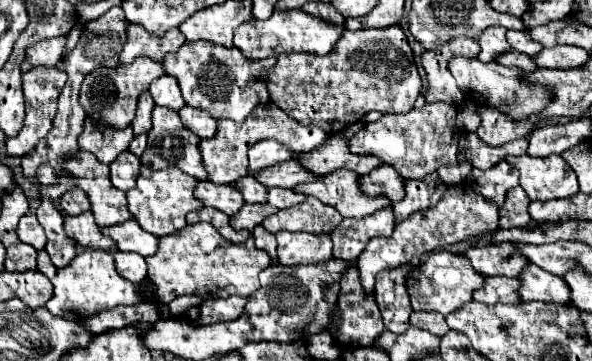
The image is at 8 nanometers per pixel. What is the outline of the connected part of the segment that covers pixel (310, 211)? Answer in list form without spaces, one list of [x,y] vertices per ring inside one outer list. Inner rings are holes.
[[[308,197],[302,205],[288,207],[276,215],[266,217],[262,225],[270,233],[278,231],[306,231],[306,233],[332,233],[342,223],[342,215],[316,197]]]

